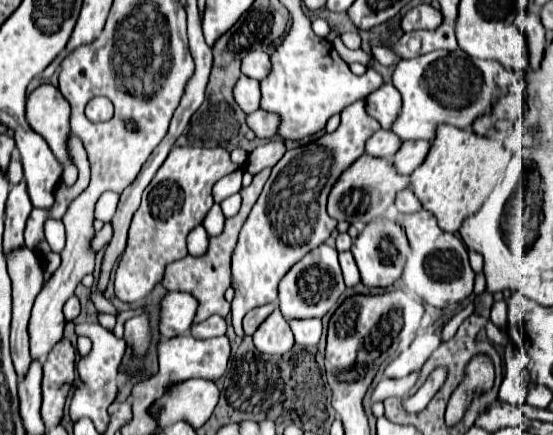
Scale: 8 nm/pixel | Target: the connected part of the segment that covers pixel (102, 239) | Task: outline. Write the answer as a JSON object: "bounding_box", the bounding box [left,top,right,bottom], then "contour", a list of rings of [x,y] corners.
{"bounding_box":[90,224,112,252],"contour":[[[104,224],[102,230],[94,232],[94,238],[92,238],[92,242],[90,242],[90,248],[92,248],[94,252],[98,252],[98,250],[102,250],[102,248],[110,242],[110,238],[112,238],[112,226],[110,226],[110,224]]]}

